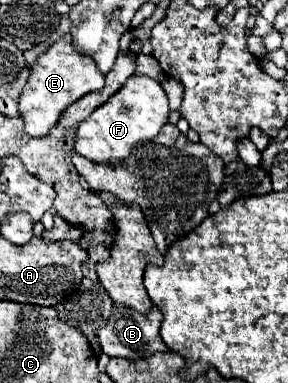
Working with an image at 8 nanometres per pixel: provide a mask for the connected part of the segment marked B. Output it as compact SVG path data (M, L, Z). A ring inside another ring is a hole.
M113 306L113 314L107 326L99 330L99 342L103 346L103 352L111 358L127 358L127 360L147 358L155 352L171 352L169 346L159 336L161 322L163 322L163 314L157 308L153 308L149 314L139 314L125 306Z

